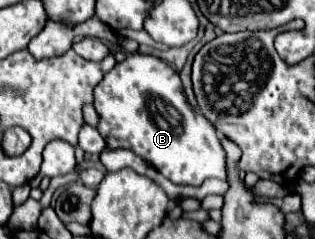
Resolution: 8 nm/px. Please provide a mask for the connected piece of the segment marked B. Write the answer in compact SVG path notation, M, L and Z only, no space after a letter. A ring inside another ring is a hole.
M136 52L126 56L126 60L118 62L94 88L94 108L100 116L98 132L106 140L108 148L132 150L174 184L200 186L206 178L227 180L226 154L220 146L220 136L216 134L212 124L188 104L178 72L174 72L160 58Z

